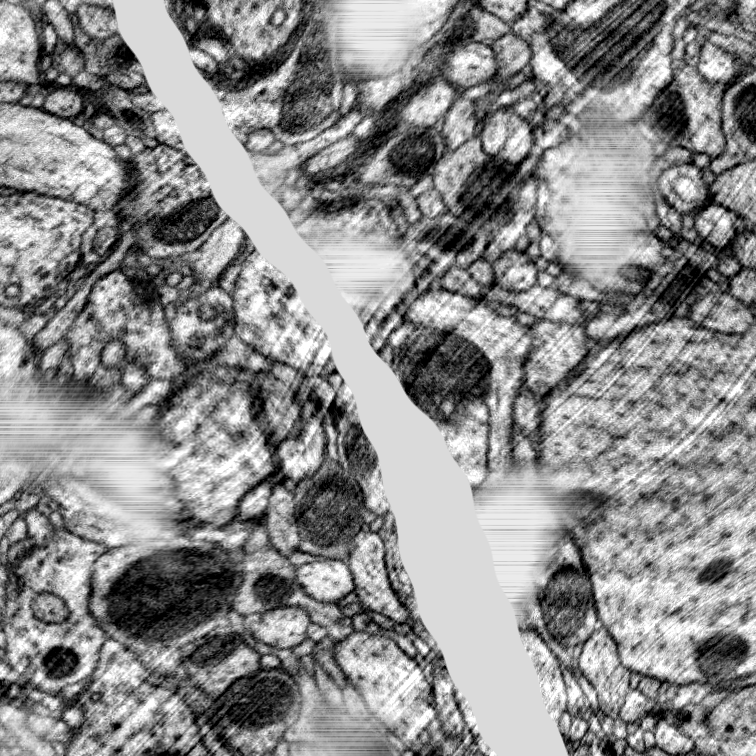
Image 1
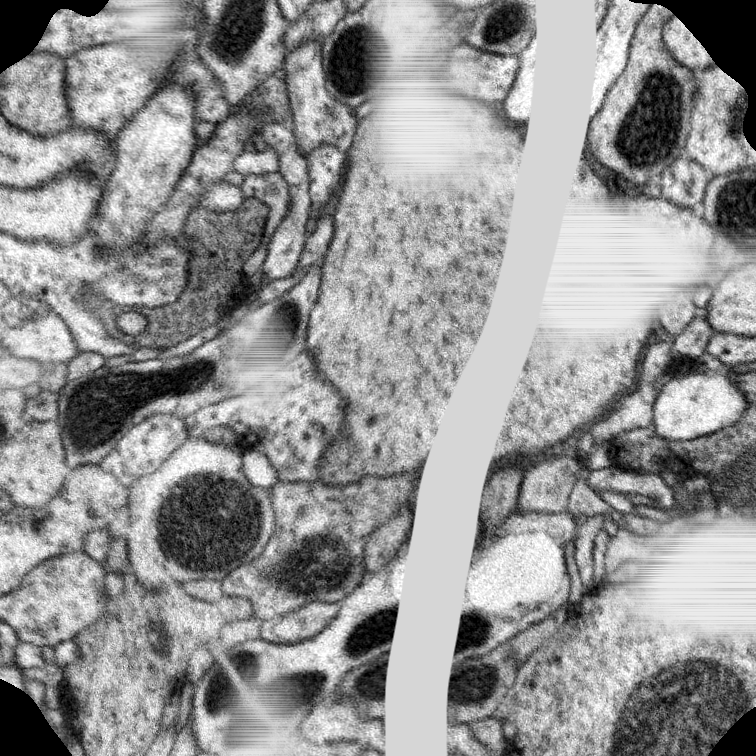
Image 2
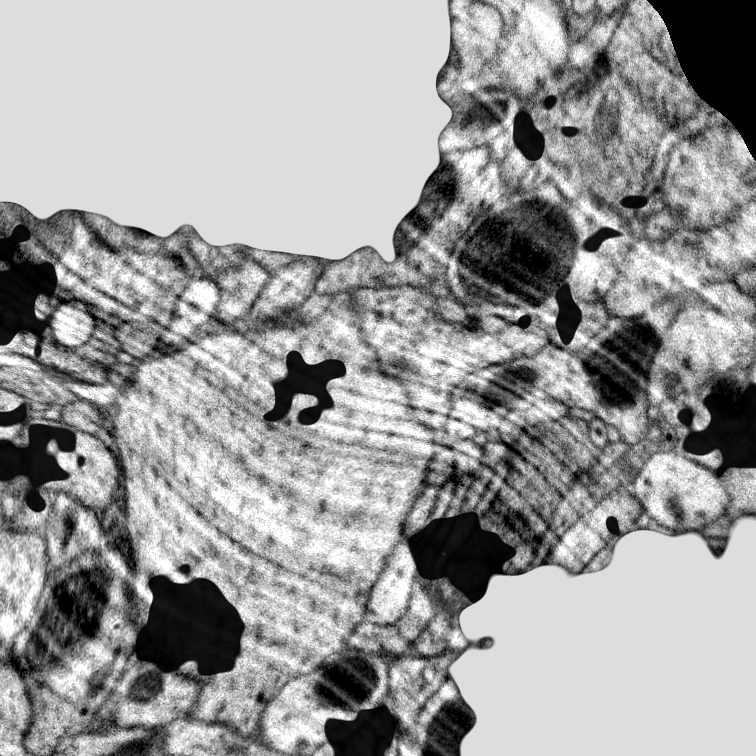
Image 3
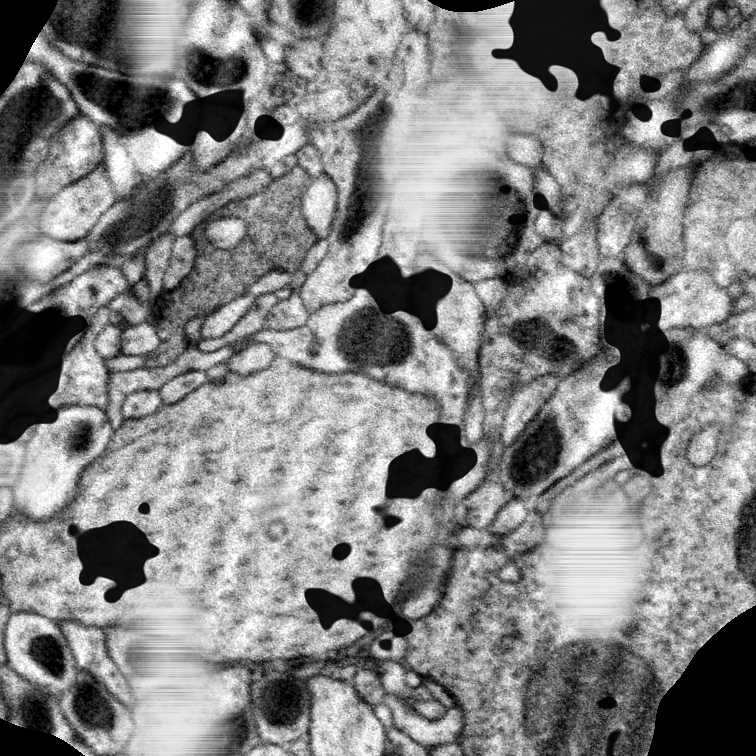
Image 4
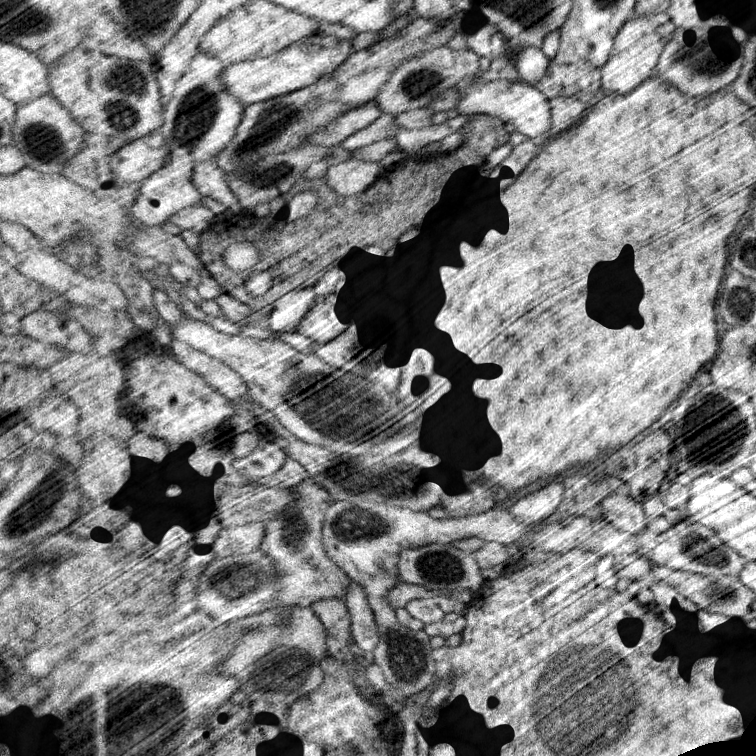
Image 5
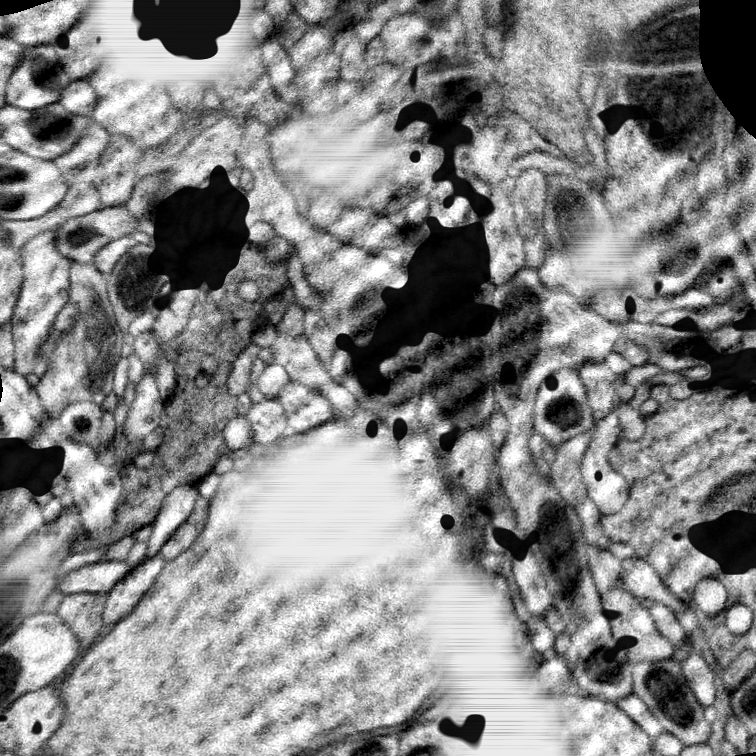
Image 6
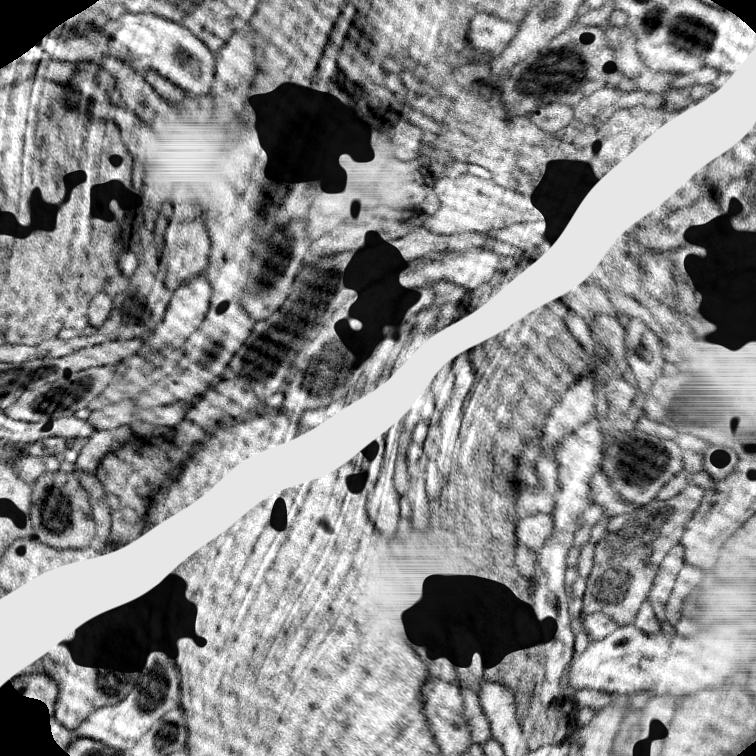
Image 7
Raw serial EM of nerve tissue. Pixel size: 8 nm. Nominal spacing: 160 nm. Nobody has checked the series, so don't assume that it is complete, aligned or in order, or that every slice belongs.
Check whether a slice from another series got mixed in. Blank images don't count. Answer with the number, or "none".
1

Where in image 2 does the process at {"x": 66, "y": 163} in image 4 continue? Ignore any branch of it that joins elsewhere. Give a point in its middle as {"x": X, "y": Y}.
{"x": 30, "y": 94}

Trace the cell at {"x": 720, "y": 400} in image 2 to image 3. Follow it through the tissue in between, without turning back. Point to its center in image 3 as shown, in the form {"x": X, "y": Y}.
{"x": 70, "y": 323}

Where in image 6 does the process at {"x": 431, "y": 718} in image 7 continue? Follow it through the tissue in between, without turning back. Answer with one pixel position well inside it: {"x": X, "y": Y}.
{"x": 123, "y": 601}

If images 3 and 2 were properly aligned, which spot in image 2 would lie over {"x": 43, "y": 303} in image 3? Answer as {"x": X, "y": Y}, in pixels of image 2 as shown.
{"x": 710, "y": 432}

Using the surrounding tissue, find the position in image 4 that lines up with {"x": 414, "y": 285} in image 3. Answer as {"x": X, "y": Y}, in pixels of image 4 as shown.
{"x": 474, "y": 313}

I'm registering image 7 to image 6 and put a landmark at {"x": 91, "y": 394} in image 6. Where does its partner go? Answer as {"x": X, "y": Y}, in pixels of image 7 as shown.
{"x": 594, "y": 605}

